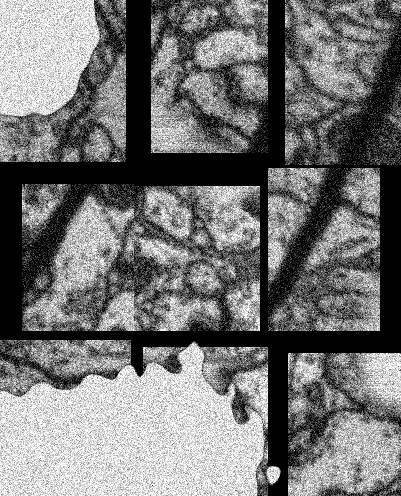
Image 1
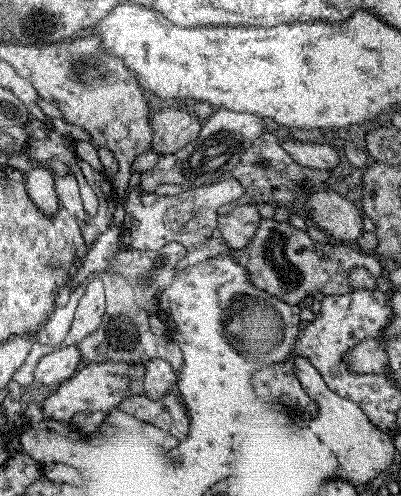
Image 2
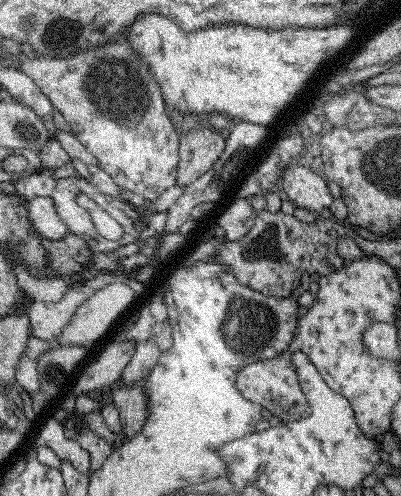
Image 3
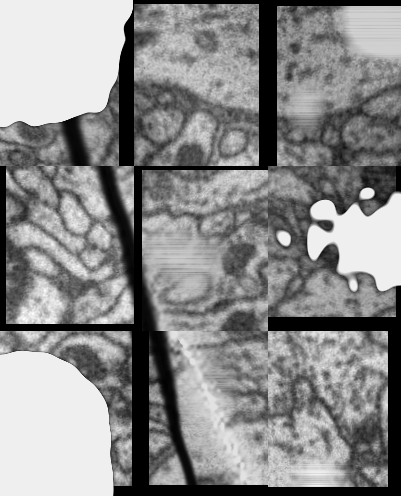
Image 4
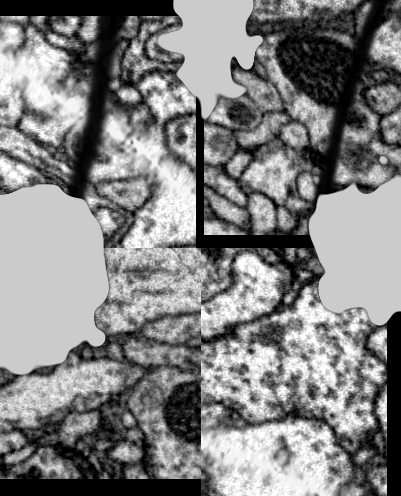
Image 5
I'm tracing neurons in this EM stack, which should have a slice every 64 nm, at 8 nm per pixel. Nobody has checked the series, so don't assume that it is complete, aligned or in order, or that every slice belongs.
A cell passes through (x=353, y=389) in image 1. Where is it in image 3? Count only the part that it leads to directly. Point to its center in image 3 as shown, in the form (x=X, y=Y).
(x=382, y=339)

